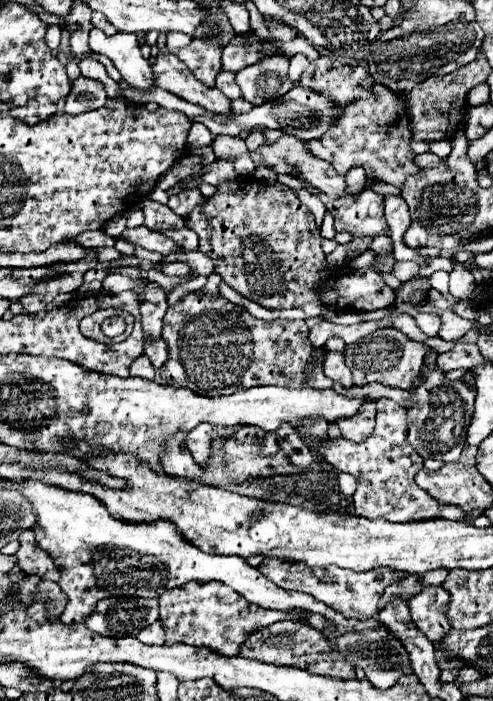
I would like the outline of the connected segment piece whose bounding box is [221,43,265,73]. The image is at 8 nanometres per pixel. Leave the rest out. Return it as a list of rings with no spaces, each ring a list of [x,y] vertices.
[[[229,43],[223,51],[223,71],[241,71],[243,67],[247,67],[249,63],[255,63],[257,59],[261,59],[265,55],[257,55],[257,51],[249,51],[249,47],[245,47],[245,43]]]

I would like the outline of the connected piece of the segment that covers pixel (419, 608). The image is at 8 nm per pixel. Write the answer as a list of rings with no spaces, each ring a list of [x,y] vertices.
[[[427,585],[421,593],[413,595],[407,603],[411,609],[413,623],[433,643],[439,643],[451,629],[447,621],[451,595],[439,585]]]

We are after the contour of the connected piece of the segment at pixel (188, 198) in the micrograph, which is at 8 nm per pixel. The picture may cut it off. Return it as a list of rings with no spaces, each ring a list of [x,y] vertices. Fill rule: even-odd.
[[[198,188],[182,190],[179,195],[169,197],[169,209],[177,213],[179,217],[187,217],[195,207],[205,205],[205,197],[201,195]]]

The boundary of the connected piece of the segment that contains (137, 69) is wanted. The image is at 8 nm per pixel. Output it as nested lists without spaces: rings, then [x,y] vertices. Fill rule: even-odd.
[[[93,27],[89,33],[89,47],[99,55],[107,55],[129,85],[139,89],[147,89],[153,85],[151,65],[139,53],[137,35],[115,33],[107,37],[101,29]]]

